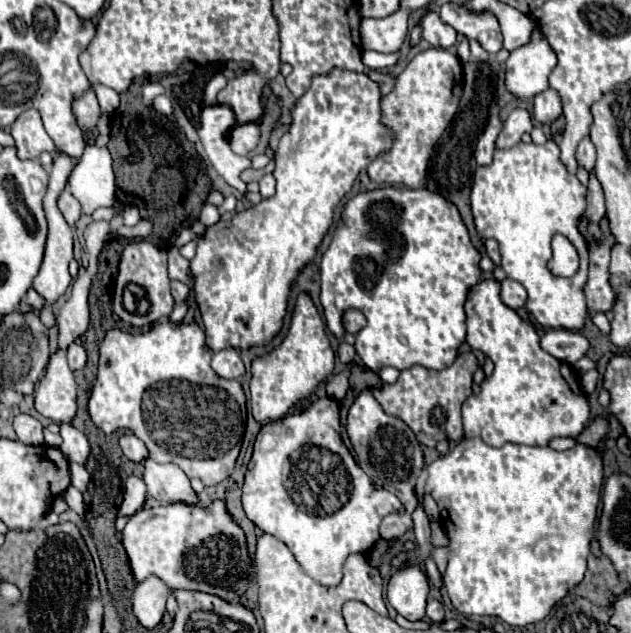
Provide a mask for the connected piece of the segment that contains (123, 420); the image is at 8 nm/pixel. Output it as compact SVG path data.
M162 318L152 330L136 336L110 330L100 344L98 376L88 400L92 422L104 434L112 434L118 428L132 430L146 444L150 458L156 462L174 462L190 478L200 478L206 486L226 480L234 470L246 428L246 398L238 380L220 378L210 370L210 354L204 348L204 330L198 324L172 326Z

